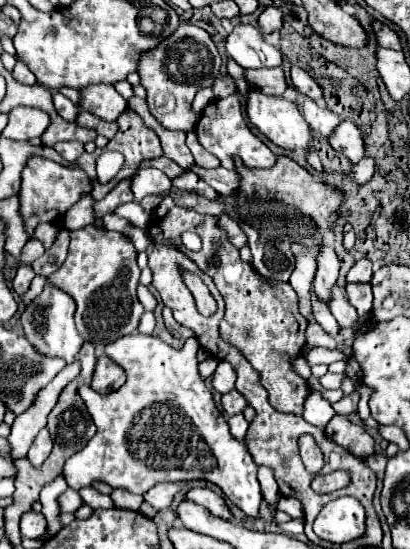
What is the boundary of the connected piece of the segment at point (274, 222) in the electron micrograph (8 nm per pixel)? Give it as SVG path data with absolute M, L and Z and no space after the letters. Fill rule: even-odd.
M277 156L275 166L271 168L247 168L239 162L235 164L235 170L239 174L239 188L229 196L217 196L217 200L193 200L200 196L195 193L171 193L171 196L178 206L189 207L193 204L193 208L201 214L227 214L233 218L249 236L253 266L271 280L287 282L295 268L291 244L323 246L323 234L333 230L335 222L339 220L343 192L331 184L325 184L323 180L317 180L289 156Z

